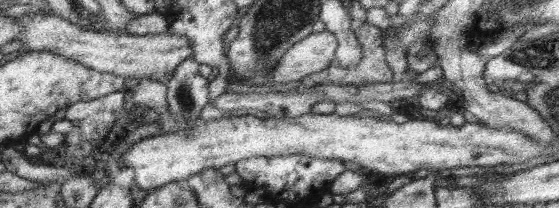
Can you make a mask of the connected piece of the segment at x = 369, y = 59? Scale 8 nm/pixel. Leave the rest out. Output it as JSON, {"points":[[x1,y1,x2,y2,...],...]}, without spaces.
{"points":[[357,22,352,27,362,50,359,64,355,68,330,65,326,71,314,73,312,83,304,83,304,85,311,87,322,84,362,85,392,82,392,70,384,58,384,31,368,22]]}

